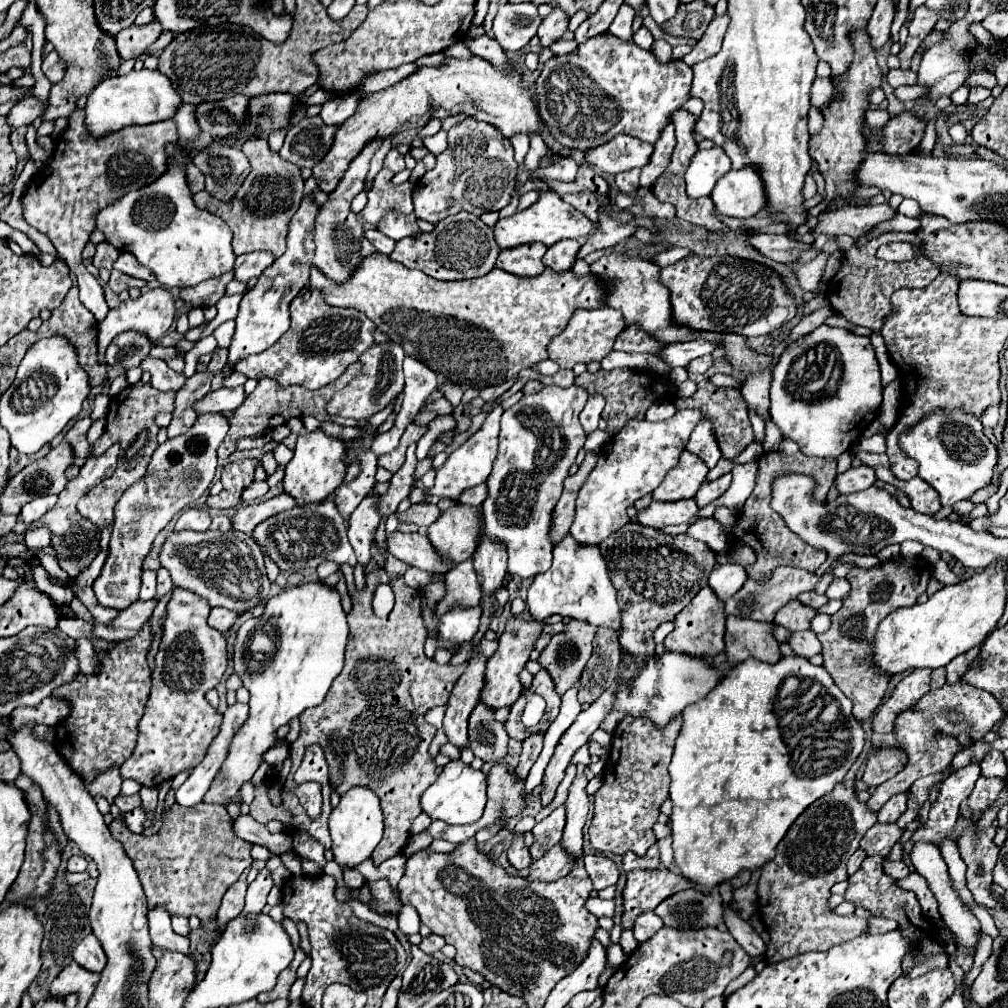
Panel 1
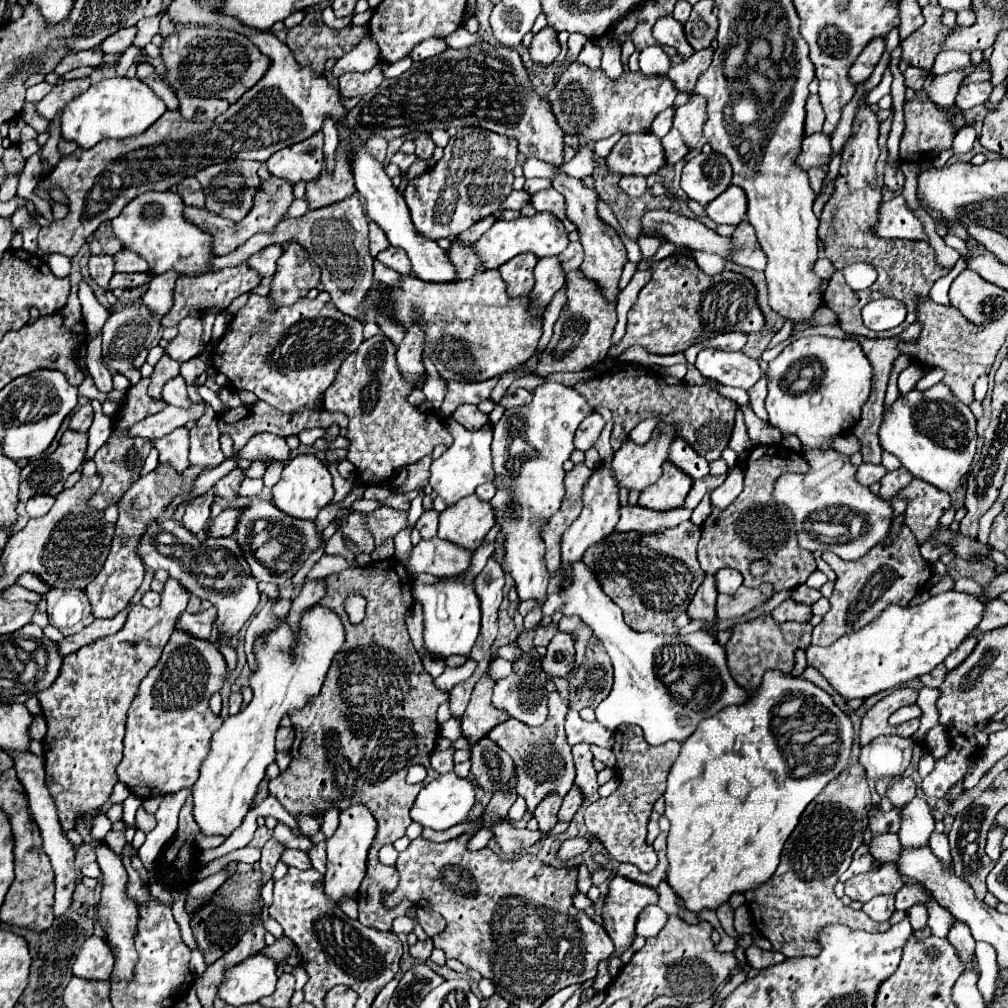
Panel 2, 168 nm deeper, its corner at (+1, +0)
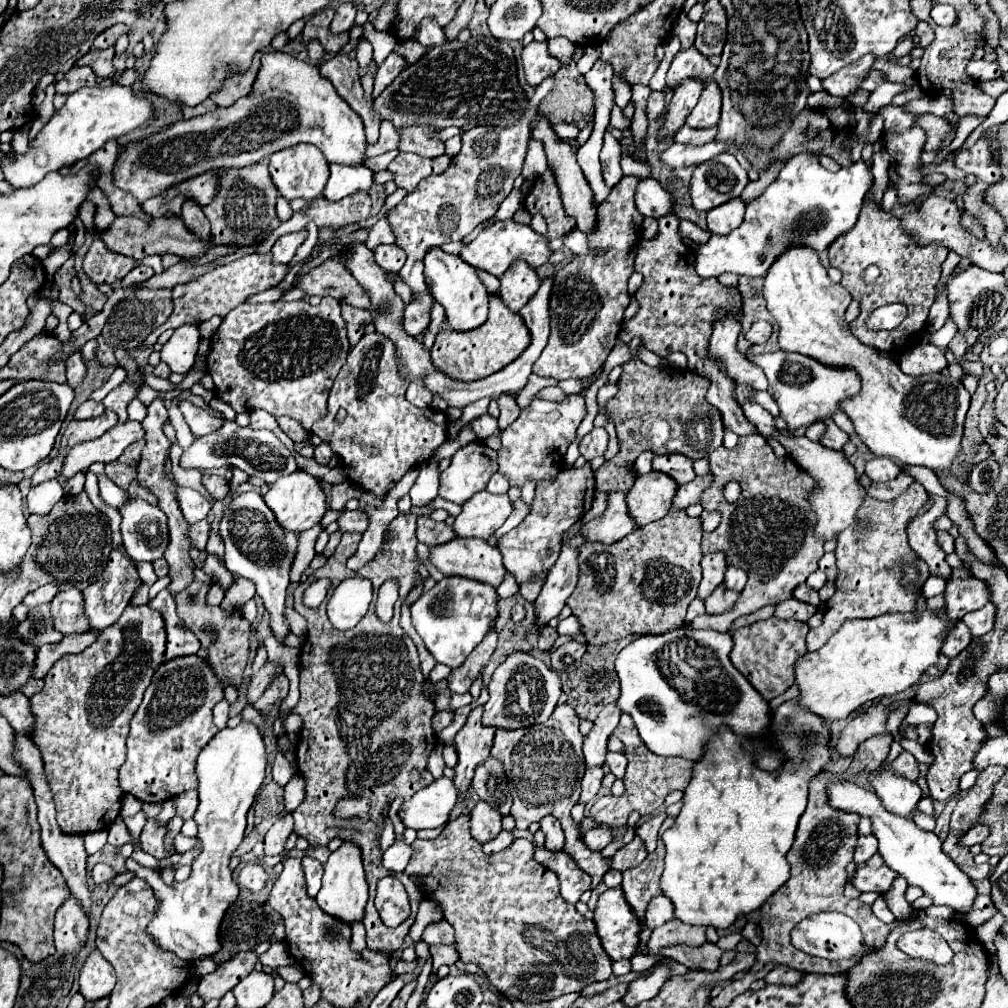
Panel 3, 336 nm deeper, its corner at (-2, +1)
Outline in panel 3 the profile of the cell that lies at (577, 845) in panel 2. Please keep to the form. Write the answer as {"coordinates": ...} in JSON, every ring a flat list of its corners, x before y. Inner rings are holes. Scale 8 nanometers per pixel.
{"coordinates":[[598,825,584,833,584,843,592,851,602,851,610,841,612,841,612,831,610,831,610,827,604,827,604,825]]}

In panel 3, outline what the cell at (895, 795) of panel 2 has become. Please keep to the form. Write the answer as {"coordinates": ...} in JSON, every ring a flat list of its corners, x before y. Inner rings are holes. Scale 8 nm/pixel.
{"coordinates":[[902,751,894,761,888,763,888,767,890,769,896,769,896,773,908,777,910,781,916,781,918,779,918,761,908,751]]}

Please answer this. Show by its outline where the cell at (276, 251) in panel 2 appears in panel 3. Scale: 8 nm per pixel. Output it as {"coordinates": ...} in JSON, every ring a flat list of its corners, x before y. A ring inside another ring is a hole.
{"coordinates":[[302,229,298,233,290,233,290,235,284,235,280,237,274,247,272,247,272,255,274,255,274,261,276,263,290,263,292,257,296,255,296,249,304,243,304,239,308,237,308,231]]}

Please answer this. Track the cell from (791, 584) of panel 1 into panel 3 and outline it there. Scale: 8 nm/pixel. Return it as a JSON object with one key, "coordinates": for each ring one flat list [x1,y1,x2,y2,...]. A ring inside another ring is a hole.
{"coordinates":[[718,585,712,595,706,599,706,613,724,613,726,609,730,609,734,603,736,603,736,597,738,593,736,591,730,591,726,589,726,585]]}

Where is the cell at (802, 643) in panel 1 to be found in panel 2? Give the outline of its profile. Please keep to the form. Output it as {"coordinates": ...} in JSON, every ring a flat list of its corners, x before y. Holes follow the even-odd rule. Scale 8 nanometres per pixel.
{"coordinates":[[957,590,941,592,917,606,889,606,869,626,841,636,833,646,821,648,811,644,805,650,807,664,817,668,845,700,865,700,931,672,977,630,983,614,985,604,981,598]]}

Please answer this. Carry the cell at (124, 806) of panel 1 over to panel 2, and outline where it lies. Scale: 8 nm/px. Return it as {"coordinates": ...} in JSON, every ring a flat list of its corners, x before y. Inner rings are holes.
{"coordinates":[[139,806,135,822,137,822,137,828,139,828,139,830,143,830,145,834,147,834,147,832,151,832,151,830,155,828,155,816,153,816,153,814,149,814,149,812,145,812,145,810,143,810,143,806]]}

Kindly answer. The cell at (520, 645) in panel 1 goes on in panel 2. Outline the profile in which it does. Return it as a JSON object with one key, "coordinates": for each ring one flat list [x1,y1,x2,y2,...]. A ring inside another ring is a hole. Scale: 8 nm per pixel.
{"coordinates":[[483,674,483,678,475,684,471,702,463,714,461,730,463,730,463,736,471,740,471,744,487,736,493,726,509,720,509,714,501,708,495,708,491,702,493,686,495,686,495,680,489,678,489,674]]}

